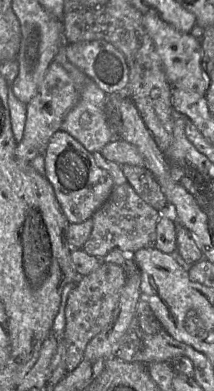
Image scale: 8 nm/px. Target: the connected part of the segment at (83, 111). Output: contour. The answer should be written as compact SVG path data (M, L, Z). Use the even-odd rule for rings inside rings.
M63 43L60 47L54 60L61 64L72 78L79 92L79 100L65 116L60 130L67 132L74 137L90 153L100 152L101 149L115 137L113 131L108 125L104 112L107 94L102 91L91 78L69 62L65 51L65 44L66 43Z

